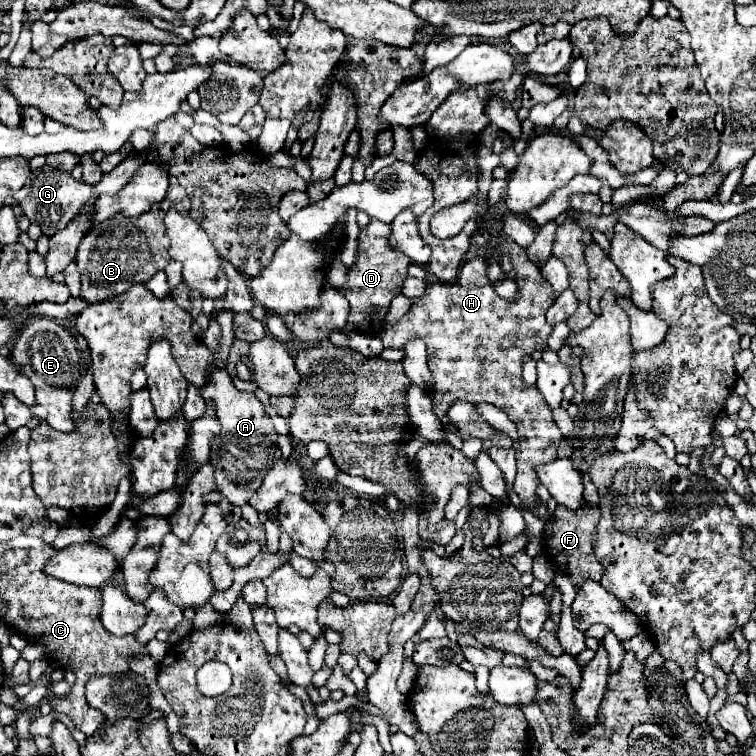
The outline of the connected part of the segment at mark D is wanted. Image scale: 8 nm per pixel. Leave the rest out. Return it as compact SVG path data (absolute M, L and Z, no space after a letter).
M370 220L370 224L368 224L368 228L364 228L362 232L360 232L360 236L358 236L358 256L356 256L356 264L348 270L348 282L340 288L340 292L350 300L350 316L348 316L348 324L352 324L354 328L350 328L350 330L356 330L356 332L360 332L360 334L378 334L378 330L380 330L380 326L384 324L384 314L388 312L388 306L390 306L390 300L396 296L396 294L400 294L400 288L402 288L402 282L406 280L406 276L408 276L408 264L412 262L412 260L408 260L408 256L404 256L404 252L396 252L396 248L388 248L388 232L392 230L392 226L390 224L384 224L384 222L380 222L380 220Z

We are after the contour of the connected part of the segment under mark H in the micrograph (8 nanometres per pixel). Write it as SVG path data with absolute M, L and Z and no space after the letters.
M478 196L472 200L442 209L430 220L430 230L436 238L456 236L462 226L472 218L489 224L490 232L502 246L502 254L510 254L514 260L514 284L518 286L516 300L504 300L496 294L494 282L488 278L490 258L472 258L462 262L454 282L428 284L424 296L414 298L410 310L382 332L384 348L400 349L410 338L420 336L428 346L428 360L432 364L434 386L432 404L436 414L446 414L454 400L488 402L508 414L518 424L518 448L516 448L517 473L513 490L522 500L522 508L532 512L540 520L548 520L548 508L536 495L540 481L534 472L536 466L556 460L556 448L562 438L560 428L552 420L552 410L540 396L538 388L526 386L522 380L522 356L542 350L554 326L546 320L546 310L554 302L552 286L542 278L540 268L526 256L526 250L512 242L498 224L478 215Z

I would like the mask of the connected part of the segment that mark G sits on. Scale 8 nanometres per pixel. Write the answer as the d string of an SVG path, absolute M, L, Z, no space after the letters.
M38 168L34 174L30 174L28 184L24 184L14 198L30 222L38 224L44 234L52 236L54 232L62 230L78 212L78 182L70 174L62 174L56 168Z

